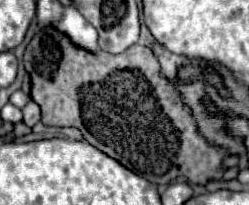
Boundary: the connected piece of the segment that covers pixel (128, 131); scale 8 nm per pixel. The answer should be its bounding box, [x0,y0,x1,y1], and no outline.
[24,29,228,185]

